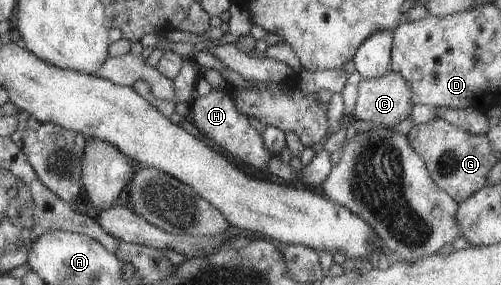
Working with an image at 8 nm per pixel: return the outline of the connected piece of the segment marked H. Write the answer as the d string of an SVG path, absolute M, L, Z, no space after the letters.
M212 90L206 96L194 96L192 99L192 122L198 130L214 143L224 148L242 162L249 164L256 170L264 170L268 166L268 160L272 158L270 150L264 146L263 134L248 121L248 116L236 105L236 102L228 95L226 90Z

